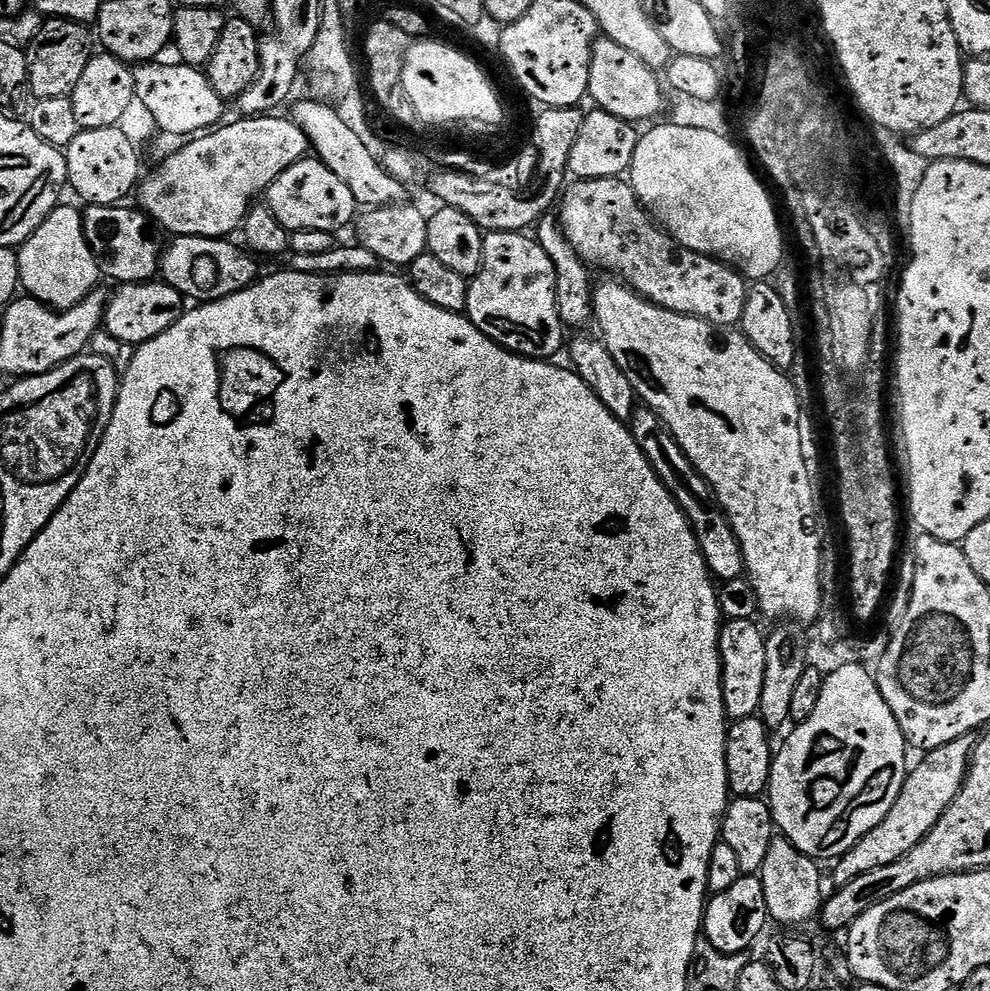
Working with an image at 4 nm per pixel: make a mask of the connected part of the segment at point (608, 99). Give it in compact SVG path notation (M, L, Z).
M597 35L592 54L590 56L590 82L588 96L593 100L595 107L602 112L609 112L618 118L629 122L636 120L655 121L664 108L665 85L657 73L642 58L630 54L623 46L618 46L609 36Z

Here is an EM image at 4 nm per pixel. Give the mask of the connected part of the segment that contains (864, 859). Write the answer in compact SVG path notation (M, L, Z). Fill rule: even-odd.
M971 735L963 736L954 742L946 742L946 746L938 746L932 752L923 753L924 761L909 771L902 794L898 794L898 802L890 806L890 814L886 814L886 818L882 818L882 822L878 822L878 826L874 826L874 830L861 838L845 856L835 861L837 885L848 884L862 874L870 874L870 870L878 870L878 866L898 862L928 837L954 798L958 798L968 779L968 767L974 751L972 739Z

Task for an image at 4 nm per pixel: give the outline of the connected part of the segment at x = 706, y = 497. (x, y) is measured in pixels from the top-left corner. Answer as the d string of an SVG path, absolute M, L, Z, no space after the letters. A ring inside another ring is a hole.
M647 406L637 407L630 421L630 431L638 442L642 454L646 454L650 466L658 474L658 478L668 487L680 509L692 522L692 529L698 538L702 554L706 558L706 566L711 570L713 577L723 582L744 576L746 572L744 554L738 534L732 529L728 515L724 513L724 508L712 493L712 488L706 482L706 478L693 466L690 458L682 450L682 446L678 446L678 442L672 437L672 431L664 427L659 414Z

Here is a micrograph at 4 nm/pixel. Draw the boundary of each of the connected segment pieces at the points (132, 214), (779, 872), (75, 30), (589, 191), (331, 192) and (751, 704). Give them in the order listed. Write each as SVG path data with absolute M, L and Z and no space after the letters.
M94 204L83 209L84 233L92 247L94 258L100 267L101 277L116 280L117 285L122 284L143 284L157 279L160 272L162 259L162 243L160 244L161 233L154 227L154 221L147 212L136 208L124 208L128 206L109 206L106 204Z
M783 834L770 842L766 862L758 873L762 890L766 890L766 906L769 917L780 924L804 924L821 915L826 899L824 880L820 877L821 865L812 857L802 854Z
M55 18L45 19L42 30L38 30L38 34L27 45L28 53L28 86L31 95L36 100L42 98L58 98L59 96L71 97L74 86L78 86L78 78L82 78L86 66L92 61L94 49L92 49L92 40L94 44L94 36L88 33L89 29L78 23L76 20L57 20Z
M627 179L576 180L567 185L559 208L558 219L570 246L574 246L574 250L584 259L584 263L593 269L605 268L608 271L605 273L615 274L639 296L645 296L650 302L671 312L698 316L701 320L708 320L717 326L736 326L743 321L746 298L750 291L745 277L741 276L735 268L717 260L716 257L704 256L701 252L690 250L686 245L679 244L675 238L668 235L653 219L648 209L641 204Z
M305 158L299 160L290 170L286 170L273 184L268 187L266 193L266 203L268 208L282 222L282 226L288 228L289 233L305 232L306 230L322 230L323 232L339 233L339 228L344 228L348 223L355 221L358 216L358 205L350 186L334 174L334 170L326 167L319 158Z
M724 620L720 629L720 665L722 666L722 694L729 721L757 715L762 702L762 686L766 679L765 629L759 628L756 620Z

